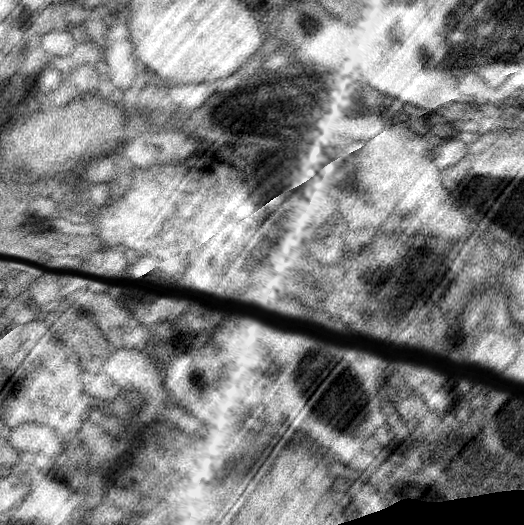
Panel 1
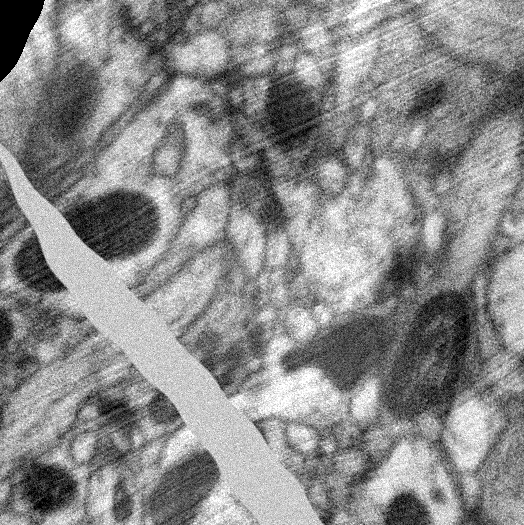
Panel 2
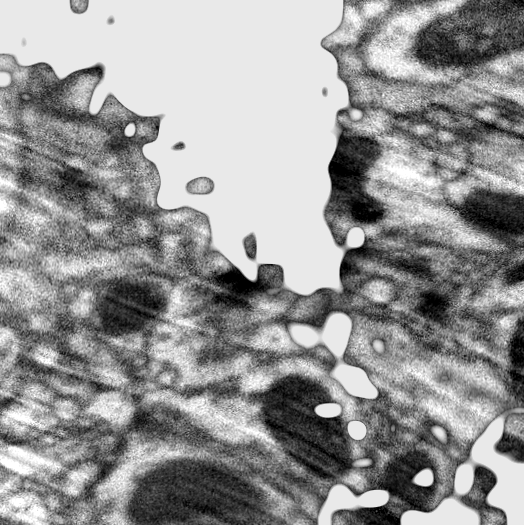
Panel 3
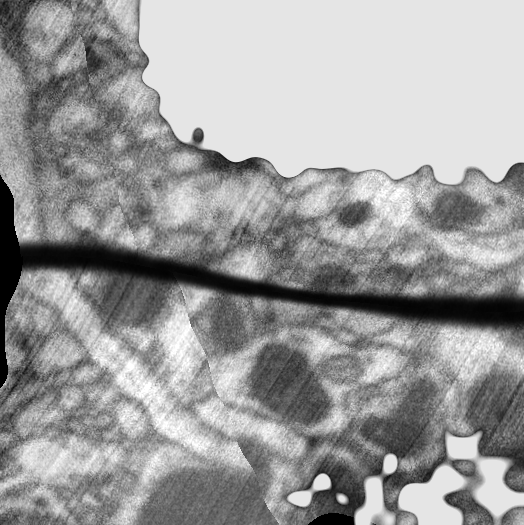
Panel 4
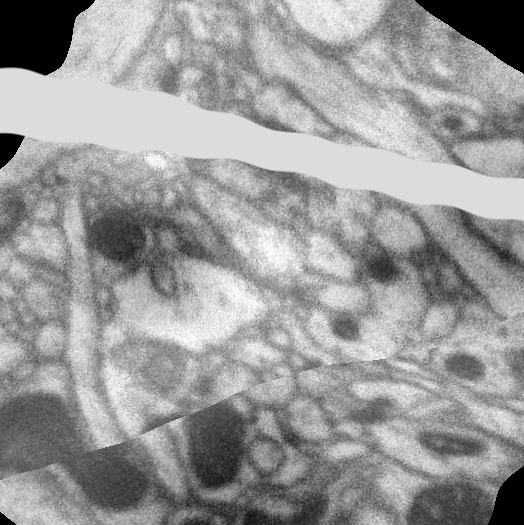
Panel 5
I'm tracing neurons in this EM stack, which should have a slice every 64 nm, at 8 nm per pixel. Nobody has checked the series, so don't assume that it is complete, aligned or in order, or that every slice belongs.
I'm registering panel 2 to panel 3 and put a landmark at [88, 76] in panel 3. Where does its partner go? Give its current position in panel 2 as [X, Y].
[510, 168]

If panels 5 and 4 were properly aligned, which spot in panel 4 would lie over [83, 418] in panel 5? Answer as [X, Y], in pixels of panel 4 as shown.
[220, 460]

